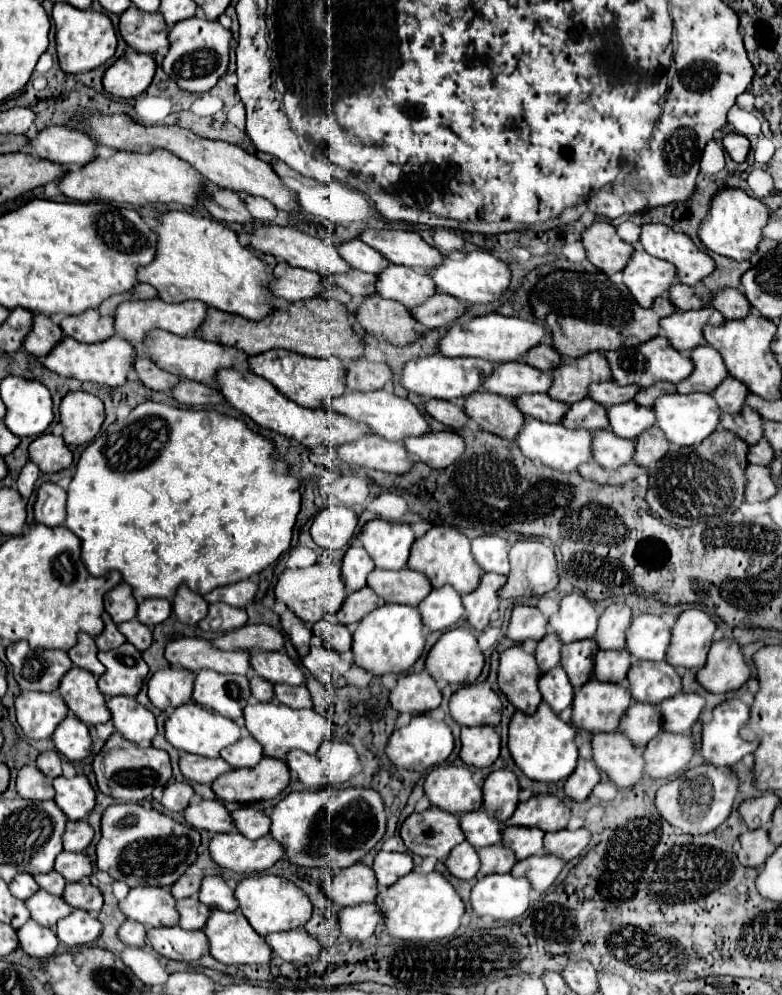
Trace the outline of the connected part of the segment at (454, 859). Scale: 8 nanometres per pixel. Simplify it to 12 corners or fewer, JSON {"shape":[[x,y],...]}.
{"shape":[[461,842],[445,860],[455,878],[471,880],[479,872],[479,856]]}

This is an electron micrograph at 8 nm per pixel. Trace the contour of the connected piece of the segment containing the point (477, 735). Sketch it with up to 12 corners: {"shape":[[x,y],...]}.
{"shape":[[493,726],[461,728],[461,760],[485,768],[499,758]]}

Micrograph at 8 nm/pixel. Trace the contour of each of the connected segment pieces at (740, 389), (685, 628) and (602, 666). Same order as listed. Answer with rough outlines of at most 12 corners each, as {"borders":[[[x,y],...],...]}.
{"borders":[[[727,376],[713,392],[721,412],[739,412],[747,388]],[[685,610],[673,626],[667,662],[703,668],[717,624]],[[599,650],[597,680],[623,682],[631,668],[631,652]]]}

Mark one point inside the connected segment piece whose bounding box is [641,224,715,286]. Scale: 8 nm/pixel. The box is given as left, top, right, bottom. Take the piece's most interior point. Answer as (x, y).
(659, 240)

